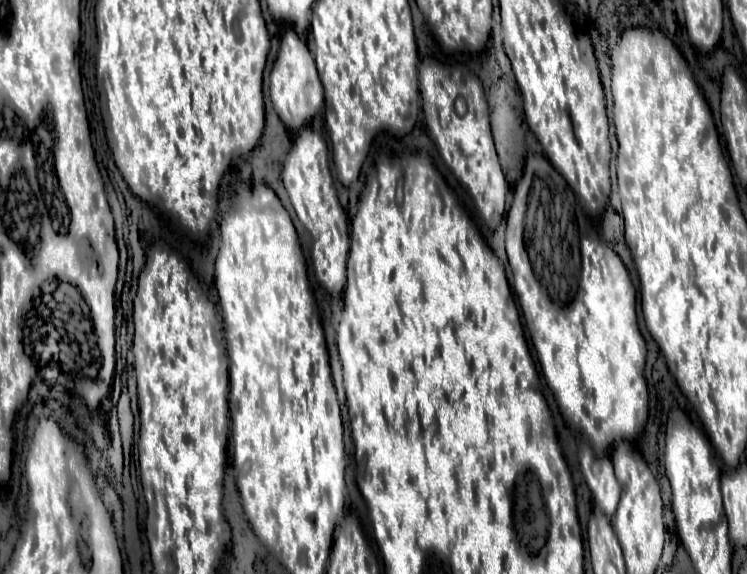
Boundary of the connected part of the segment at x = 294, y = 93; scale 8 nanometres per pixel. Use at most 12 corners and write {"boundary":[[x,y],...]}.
{"boundary":[[294,30],[270,70],[270,98],[290,132],[324,106],[314,56]]}

